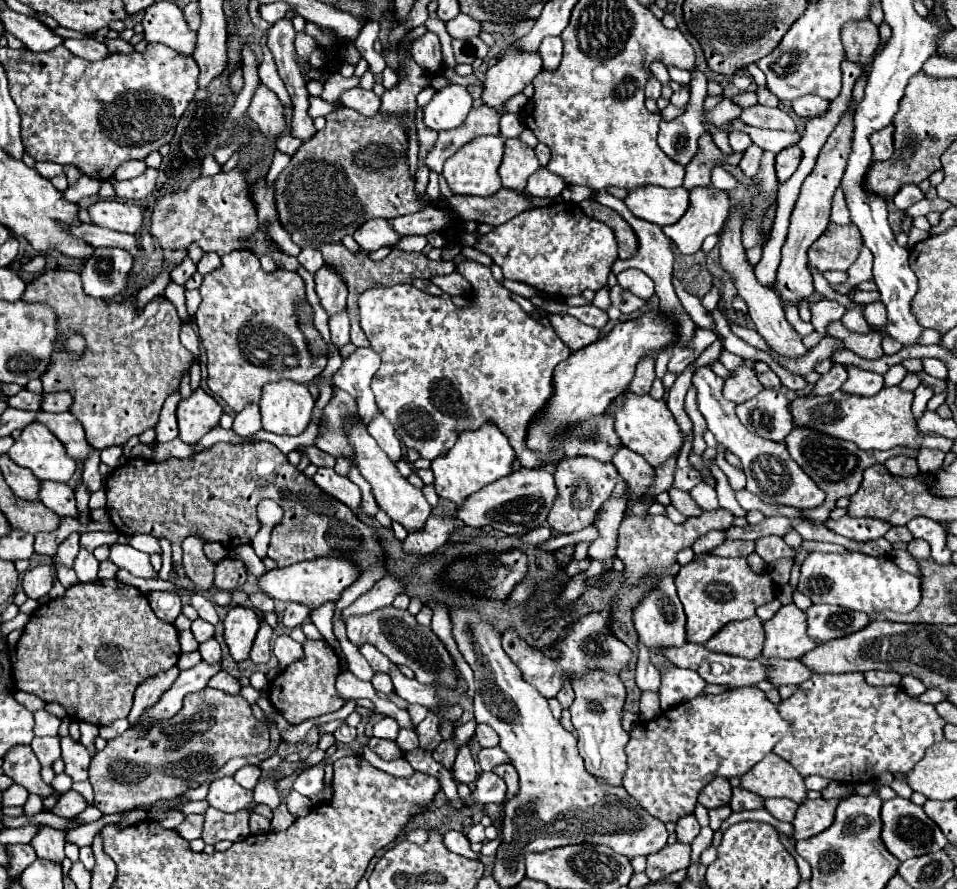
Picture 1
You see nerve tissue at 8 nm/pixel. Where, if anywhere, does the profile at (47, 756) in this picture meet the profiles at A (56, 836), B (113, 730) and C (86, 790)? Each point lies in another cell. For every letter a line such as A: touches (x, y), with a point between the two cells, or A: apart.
A: apart
B: apart
C: apart

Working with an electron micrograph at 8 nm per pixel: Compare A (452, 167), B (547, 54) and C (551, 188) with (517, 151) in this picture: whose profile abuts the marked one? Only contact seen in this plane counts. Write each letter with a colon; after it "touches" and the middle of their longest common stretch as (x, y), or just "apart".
A: touches (500, 164)
B: apart
C: touches (528, 178)

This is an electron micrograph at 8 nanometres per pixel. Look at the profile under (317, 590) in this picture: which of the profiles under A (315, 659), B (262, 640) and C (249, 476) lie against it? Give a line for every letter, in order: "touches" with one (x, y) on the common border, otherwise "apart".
A: apart
B: apart
C: touches (321, 557)

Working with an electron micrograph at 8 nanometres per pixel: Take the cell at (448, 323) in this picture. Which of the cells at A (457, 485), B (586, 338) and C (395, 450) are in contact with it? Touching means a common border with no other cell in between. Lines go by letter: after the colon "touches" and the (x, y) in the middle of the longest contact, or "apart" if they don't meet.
A: touches (478, 427)
B: touches (561, 339)
C: touches (392, 426)

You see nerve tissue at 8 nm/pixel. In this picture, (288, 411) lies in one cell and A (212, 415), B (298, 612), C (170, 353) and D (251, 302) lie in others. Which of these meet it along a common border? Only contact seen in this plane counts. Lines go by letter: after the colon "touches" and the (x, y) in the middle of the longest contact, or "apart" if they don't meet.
A: apart
B: apart
C: apart
D: touches (280, 380)

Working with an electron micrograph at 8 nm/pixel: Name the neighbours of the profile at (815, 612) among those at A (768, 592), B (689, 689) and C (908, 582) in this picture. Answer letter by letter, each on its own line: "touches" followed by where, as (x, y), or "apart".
A: apart
B: apart
C: touches (843, 607)

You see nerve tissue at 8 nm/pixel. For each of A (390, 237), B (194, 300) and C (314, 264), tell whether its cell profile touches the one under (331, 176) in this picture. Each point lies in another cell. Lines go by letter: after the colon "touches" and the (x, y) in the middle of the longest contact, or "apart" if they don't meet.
A: touches (371, 219)
B: apart
C: touches (310, 247)

